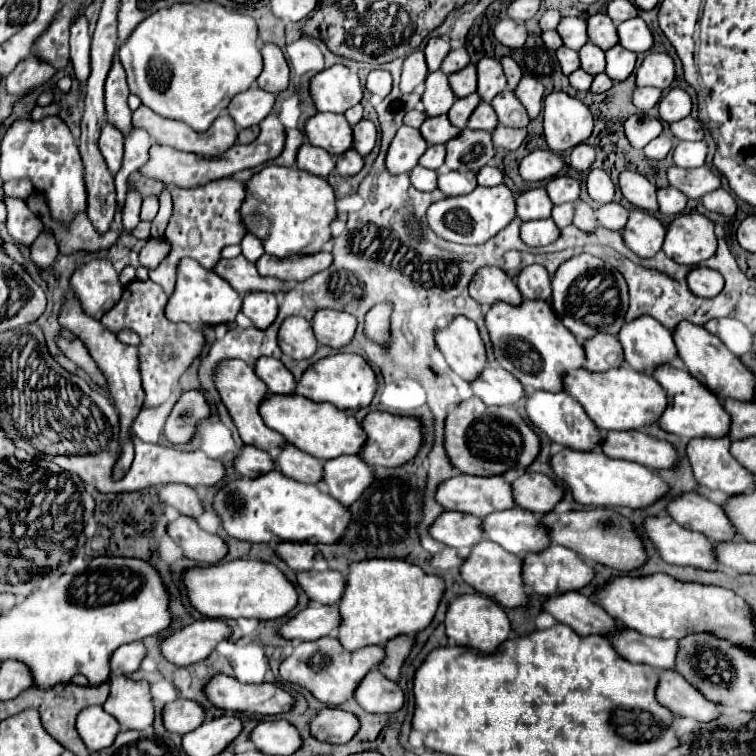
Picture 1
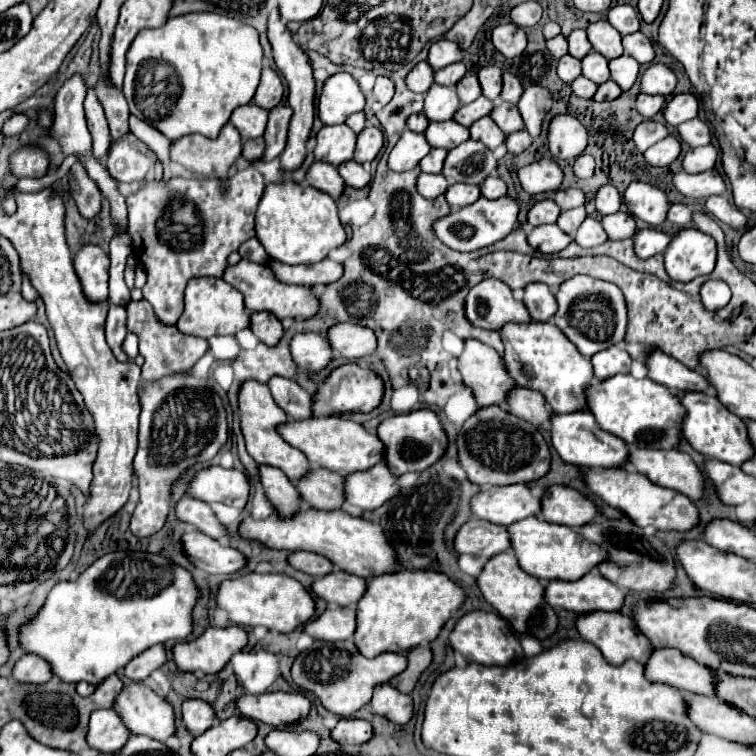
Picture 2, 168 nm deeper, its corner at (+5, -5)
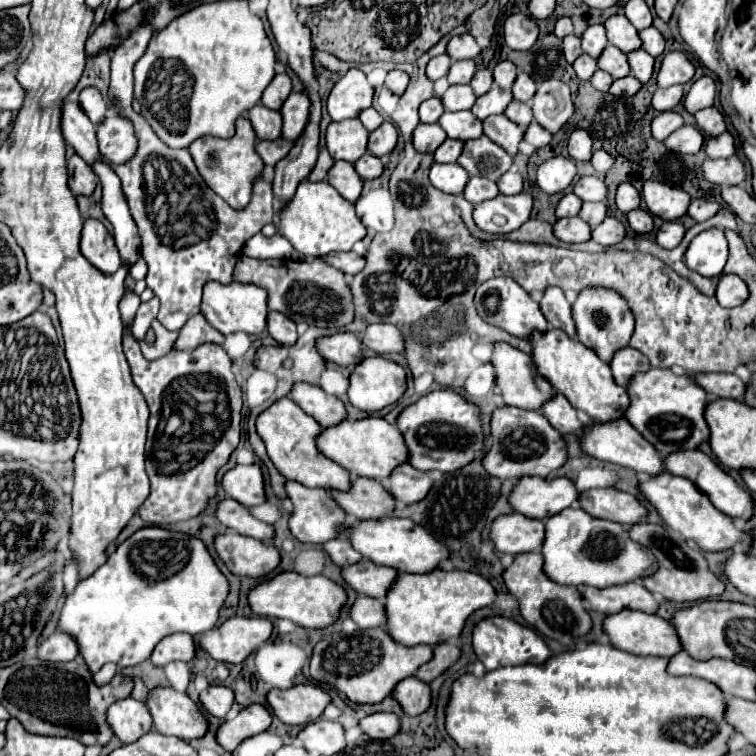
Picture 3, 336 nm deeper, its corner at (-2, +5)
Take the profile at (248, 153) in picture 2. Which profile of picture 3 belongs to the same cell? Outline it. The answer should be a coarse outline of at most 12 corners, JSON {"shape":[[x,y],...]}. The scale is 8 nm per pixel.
{"shape":[[284,138],[260,140],[256,152],[268,168],[290,152],[294,142]]}

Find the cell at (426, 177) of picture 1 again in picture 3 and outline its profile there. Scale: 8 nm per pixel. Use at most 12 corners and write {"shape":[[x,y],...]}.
{"shape":[[458,162],[434,164],[430,182],[462,194],[470,174]]}

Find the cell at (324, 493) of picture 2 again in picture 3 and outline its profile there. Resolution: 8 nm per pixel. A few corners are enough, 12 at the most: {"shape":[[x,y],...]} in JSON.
{"shape":[[356,476],[330,492],[352,520],[382,520],[396,508],[378,480]]}

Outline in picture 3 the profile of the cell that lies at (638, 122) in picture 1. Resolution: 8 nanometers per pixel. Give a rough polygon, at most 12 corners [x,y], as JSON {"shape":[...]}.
{"shape":[[660,112],[652,136],[666,140],[684,124],[678,112]]}

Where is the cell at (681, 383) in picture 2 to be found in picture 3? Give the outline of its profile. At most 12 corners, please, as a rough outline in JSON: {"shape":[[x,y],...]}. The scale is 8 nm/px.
{"shape":[[698,374],[712,398],[742,400],[746,384],[736,374]]}

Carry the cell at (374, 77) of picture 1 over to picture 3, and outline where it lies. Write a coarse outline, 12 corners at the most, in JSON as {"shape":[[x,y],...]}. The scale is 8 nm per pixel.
{"shape":[[392,70],[386,76],[386,86],[402,96],[408,86],[408,74]]}

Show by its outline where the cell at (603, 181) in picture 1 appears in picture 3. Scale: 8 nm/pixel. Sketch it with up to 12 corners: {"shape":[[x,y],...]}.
{"shape":[[628,182],[616,192],[616,206],[622,214],[640,208],[640,192]]}

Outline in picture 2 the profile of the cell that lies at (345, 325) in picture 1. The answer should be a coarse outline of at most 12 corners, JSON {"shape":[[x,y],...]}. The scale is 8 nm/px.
{"shape":[[335,324],[327,340],[337,356],[369,356],[377,346],[373,330]]}

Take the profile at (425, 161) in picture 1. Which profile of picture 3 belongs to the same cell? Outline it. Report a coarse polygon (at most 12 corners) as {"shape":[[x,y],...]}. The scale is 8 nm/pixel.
{"shape":[[446,138],[434,152],[436,162],[456,162],[464,142]]}

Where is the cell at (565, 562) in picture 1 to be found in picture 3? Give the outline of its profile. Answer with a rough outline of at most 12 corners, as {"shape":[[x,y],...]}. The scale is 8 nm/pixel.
{"shape":[[640,582],[584,588],[590,610],[656,614],[660,602]]}

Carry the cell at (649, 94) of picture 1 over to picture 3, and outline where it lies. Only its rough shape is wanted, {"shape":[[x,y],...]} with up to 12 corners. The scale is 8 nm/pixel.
{"shape":[[682,86],[658,88],[652,108],[666,112],[682,102]]}

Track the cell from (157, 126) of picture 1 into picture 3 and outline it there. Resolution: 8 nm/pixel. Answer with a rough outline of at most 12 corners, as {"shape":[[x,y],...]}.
{"shape":[[246,116],[236,134],[188,150],[200,176],[232,208],[248,206],[264,162]]}

